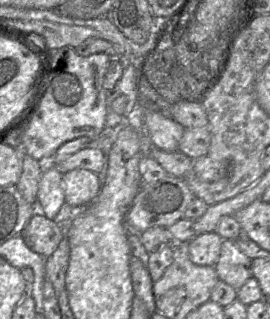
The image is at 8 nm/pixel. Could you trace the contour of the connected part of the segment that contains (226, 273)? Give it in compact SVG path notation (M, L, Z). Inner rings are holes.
M225 239L214 267L220 281L238 290L252 278L251 263L252 259L241 252L233 240Z

